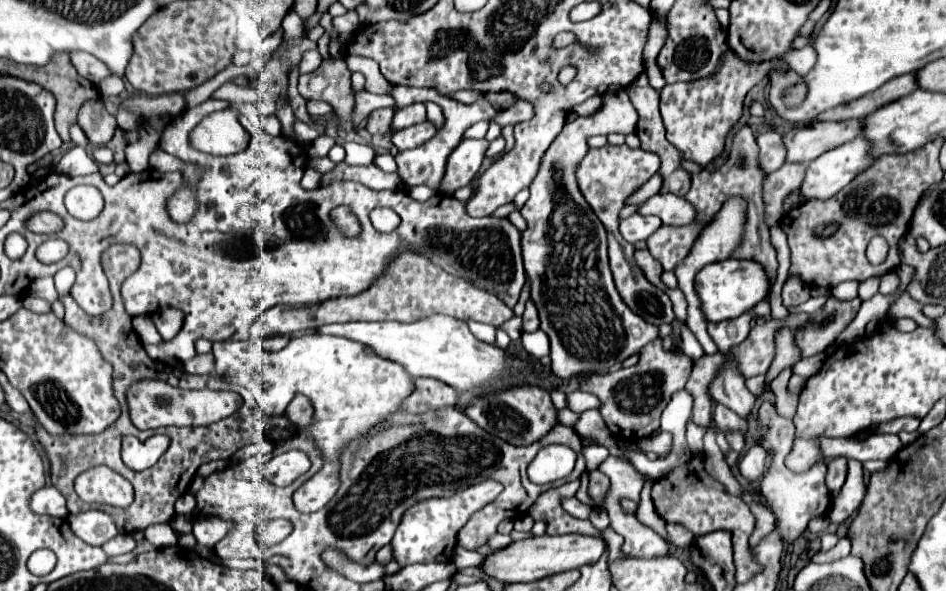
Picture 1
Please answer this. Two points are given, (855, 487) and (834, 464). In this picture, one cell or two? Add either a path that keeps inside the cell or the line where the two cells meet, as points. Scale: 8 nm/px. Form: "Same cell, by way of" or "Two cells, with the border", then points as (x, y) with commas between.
Two cells, with the border (832, 498), (835, 498), (838, 495), (838, 492), (841, 490), (841, 487), (843, 487), (843, 485), (845, 484), (848, 471), (848, 459)

